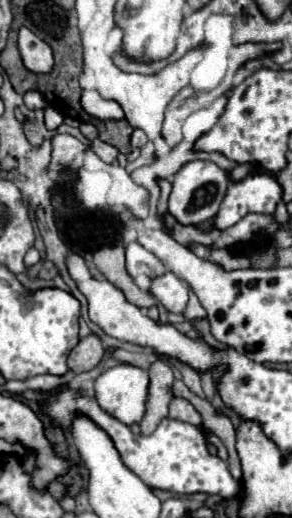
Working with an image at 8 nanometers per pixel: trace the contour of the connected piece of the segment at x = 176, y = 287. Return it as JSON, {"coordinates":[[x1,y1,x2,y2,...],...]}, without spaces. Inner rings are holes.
{"coordinates":[[165,272,163,276,157,276,151,280,149,292,169,310,175,314,181,314,187,306,187,286,173,274]]}

